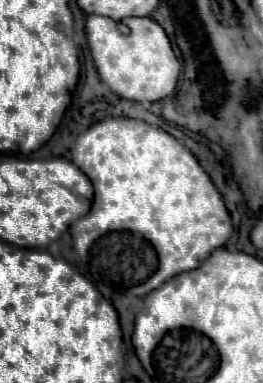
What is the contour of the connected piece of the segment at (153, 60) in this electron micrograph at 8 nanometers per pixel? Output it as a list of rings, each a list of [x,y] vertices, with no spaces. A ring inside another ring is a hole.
[[[87,16],[85,22],[87,30],[87,44],[91,48],[91,56],[95,62],[95,68],[99,72],[101,82],[105,82],[115,94],[119,94],[125,100],[135,100],[135,102],[157,102],[169,94],[173,94],[179,78],[179,60],[175,58],[171,50],[171,42],[165,34],[165,30],[151,18],[127,18],[127,20],[111,20],[105,16]]]

